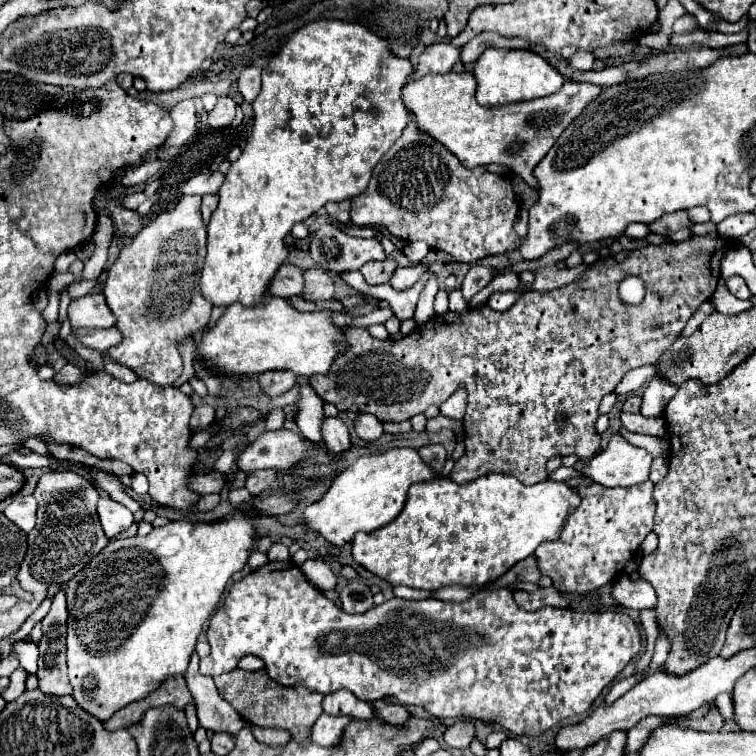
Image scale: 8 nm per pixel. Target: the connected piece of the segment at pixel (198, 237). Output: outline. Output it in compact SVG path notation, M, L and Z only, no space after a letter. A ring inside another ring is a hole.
M184 195L152 221L120 251L104 285L106 303L116 315L124 339L108 355L136 371L138 377L172 385L182 373L176 341L204 329L212 303L200 293L200 273L206 257L206 225L200 217L200 195Z

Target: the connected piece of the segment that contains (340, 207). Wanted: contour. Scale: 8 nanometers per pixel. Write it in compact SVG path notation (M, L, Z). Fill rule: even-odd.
M350 199L340 201L340 203L328 203L324 209L330 217L338 219L340 223L346 223L346 225L350 223Z

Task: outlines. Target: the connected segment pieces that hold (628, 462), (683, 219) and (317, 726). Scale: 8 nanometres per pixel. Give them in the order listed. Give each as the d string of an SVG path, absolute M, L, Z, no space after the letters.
M616 433L606 449L582 467L582 473L604 487L632 487L648 479L650 463L652 455L646 449L630 445Z
M676 211L676 213L668 213L664 217L660 217L658 221L650 223L650 231L652 233L662 233L662 235L670 235L670 233L676 233L684 227L690 225L690 219L688 219L688 213L686 211Z
M322 713L316 723L312 725L312 733L310 733L310 741L316 745L334 745L340 739L340 731L344 731L344 727L350 723L350 717L334 717L328 713Z

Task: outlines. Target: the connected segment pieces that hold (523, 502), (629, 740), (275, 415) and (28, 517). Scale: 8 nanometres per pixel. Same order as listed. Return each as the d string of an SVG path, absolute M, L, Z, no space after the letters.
M490 473L490 475L484 475L484 477L478 477L476 481L472 483L464 483L464 485L458 485L454 483L450 477L438 477L434 481L424 481L424 483L414 483L410 489L408 489L408 501L404 505L404 511L388 525L372 531L372 533L356 533L354 541L352 541L352 557L358 565L362 565L364 569L368 569L370 573L386 579L390 585L408 585L412 589L428 589L428 591L436 591L436 589L442 589L446 585L486 585L486 583L492 583L496 581L498 577L502 577L512 565L516 565L518 561L526 559L528 555L534 553L534 549L544 543L544 541L556 541L560 537L560 529L566 521L566 517L572 513L572 509L576 509L576 505L580 505L580 495L568 487L566 483L562 481L542 481L542 483L536 483L532 487L516 481L516 477L510 477L510 475L502 475L502 473Z
M646 717L644 721L640 721L640 725L634 725L626 733L624 753L626 753L626 749L628 749L628 753L636 753L640 749L640 745L644 745L644 737L648 737L648 733L652 733L652 729L656 729L660 725L668 725L664 717Z
M274 409L274 411L270 411L270 413L268 413L268 417L266 417L266 427L268 427L268 431L282 429L284 419L286 419L284 409Z
M32 495L14 497L12 503L4 509L4 515L12 523L20 525L20 529L24 529L28 533L34 527L34 523L36 523L36 509L38 509L38 501Z

